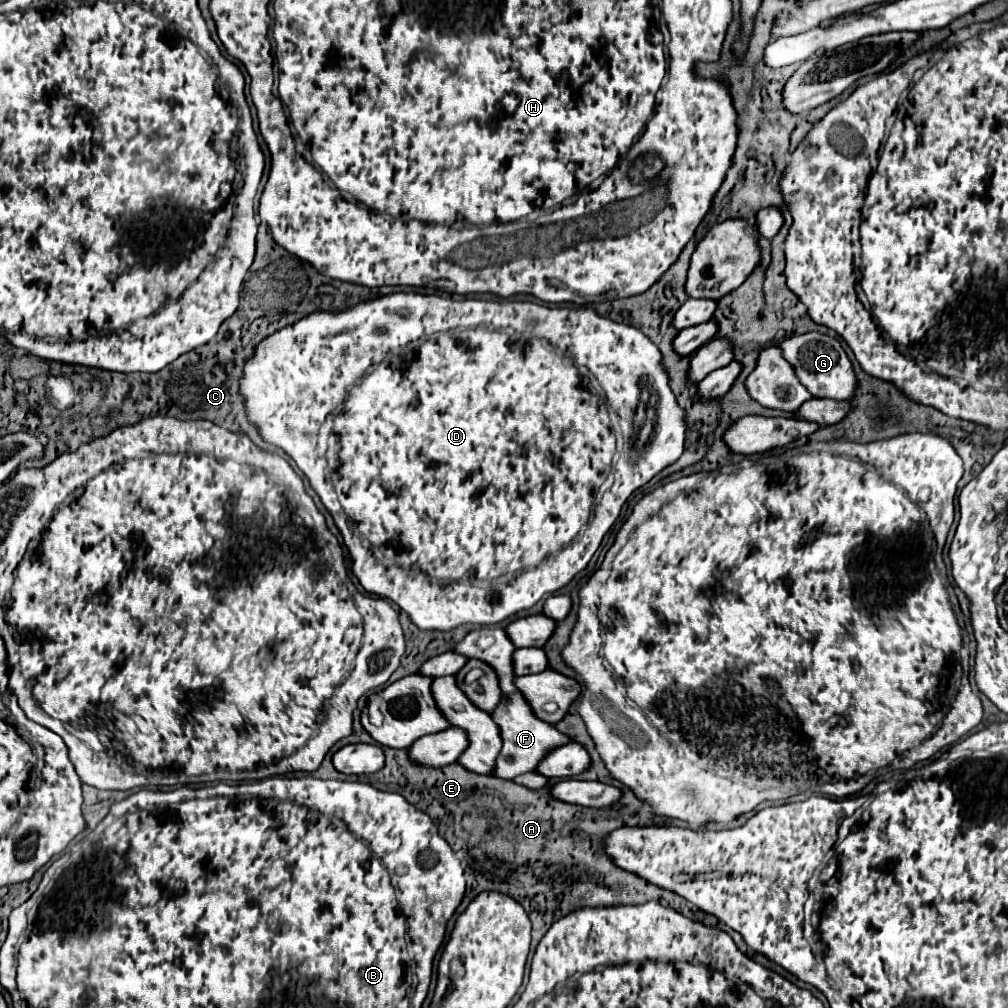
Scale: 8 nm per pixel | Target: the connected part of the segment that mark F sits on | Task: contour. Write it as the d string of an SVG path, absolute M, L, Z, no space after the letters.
M508 684L508 688L502 690L502 692L504 692L502 700L500 700L498 708L492 712L492 718L498 724L502 740L504 740L504 746L502 746L502 752L498 756L494 776L512 780L518 774L534 770L548 752L552 752L554 748L558 748L562 744L568 744L572 740L566 734L562 734L554 724L538 720L538 716L534 716L534 712L530 712L530 704L526 704L524 696L516 688L512 688Z

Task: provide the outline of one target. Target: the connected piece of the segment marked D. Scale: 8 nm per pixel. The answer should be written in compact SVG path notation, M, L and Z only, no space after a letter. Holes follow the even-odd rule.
M394 292L338 312L312 312L298 324L266 336L244 362L240 378L248 422L256 426L262 440L282 448L296 462L334 522L335 517L341 519L342 508L356 522L358 538L350 538L346 548L352 560L350 570L360 586L398 604L416 628L440 632L460 624L488 626L504 622L531 608L543 596L564 588L588 566L630 492L682 456L688 428L686 410L680 408L670 390L662 352L634 326L602 318L592 306L554 308L554 304L548 304L547 308L547 302L536 302L538 298L532 294L502 298L492 292L472 292L453 297L452 303L440 294ZM514 314L516 326L518 314L524 326L534 320L534 334L530 334L532 328L524 328L528 332L514 330ZM410 342L418 342L418 350L402 348ZM554 346L572 350L578 366L596 377L603 396L620 416L624 448L616 464L616 482L602 500L594 500L594 496L616 454L608 404L594 386L584 386L582 377L587 375L578 372L574 360L556 352ZM338 406L340 412L332 418L334 426L328 438L328 450L334 450L338 462L330 478L336 495L328 495L327 459L316 450L316 436L324 418ZM534 484L550 484L550 496L548 488L534 488ZM376 494L384 494L384 500L378 500ZM360 540L366 540L370 548L380 550L386 558L394 558L400 570L388 570ZM454 584L480 586L470 588L470 592L454 592Z

